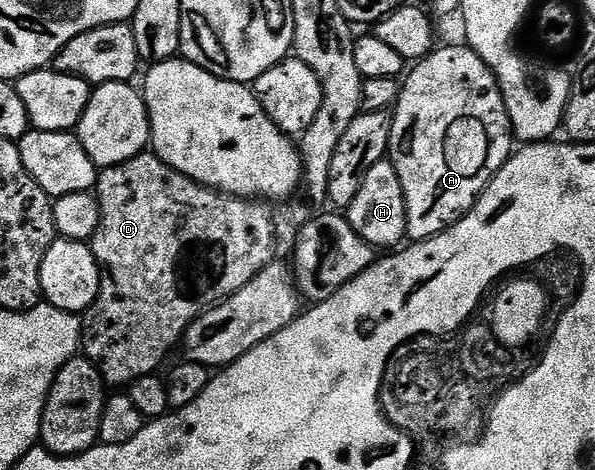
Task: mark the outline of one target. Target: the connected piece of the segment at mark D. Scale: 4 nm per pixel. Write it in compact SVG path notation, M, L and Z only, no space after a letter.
M144 150L139 155L129 158L112 168L100 171L97 181L97 199L99 201L99 229L95 231L89 243L95 261L99 263L99 297L95 304L87 309L82 317L83 335L81 337L81 352L98 370L100 377L108 385L123 384L130 386L142 376L150 376L155 367L167 356L167 351L175 343L184 339L187 327L209 308L215 307L221 300L226 300L237 290L241 290L267 264L272 263L275 252L275 220L266 203L258 200L245 200L238 196L225 196L214 188L206 188L203 184L191 180L185 174L173 170L167 163L159 159L154 151Z

